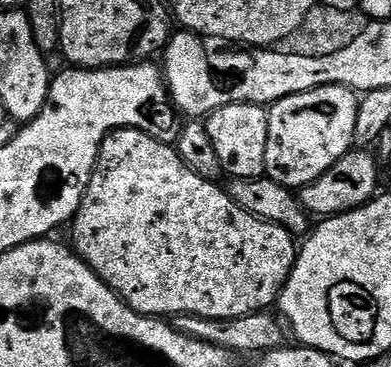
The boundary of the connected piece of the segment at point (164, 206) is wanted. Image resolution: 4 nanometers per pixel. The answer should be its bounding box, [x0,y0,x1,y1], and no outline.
[71,130,298,318]

